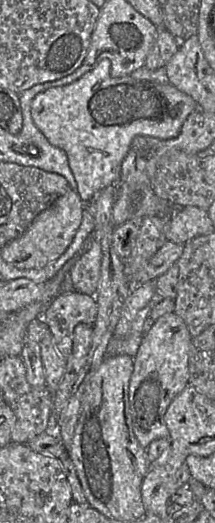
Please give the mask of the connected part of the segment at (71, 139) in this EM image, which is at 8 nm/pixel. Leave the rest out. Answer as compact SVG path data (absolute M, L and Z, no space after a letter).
M103 59L98 62L89 72L84 74L81 78L75 82L47 89L37 94L31 103L31 115L37 128L45 135L48 141L53 145L64 150L68 157L69 166L73 172L76 181L76 191L81 197L82 201L88 202L102 189L117 184L121 177L122 163L131 149L131 143L137 136L148 136L157 138L160 140L169 140L179 135L181 128L186 121L187 117L197 109L199 106L197 102L186 93L180 91L172 84L158 83L149 80L140 80L133 77L133 74L129 74L123 77L113 78L110 76L111 62L108 59Z

